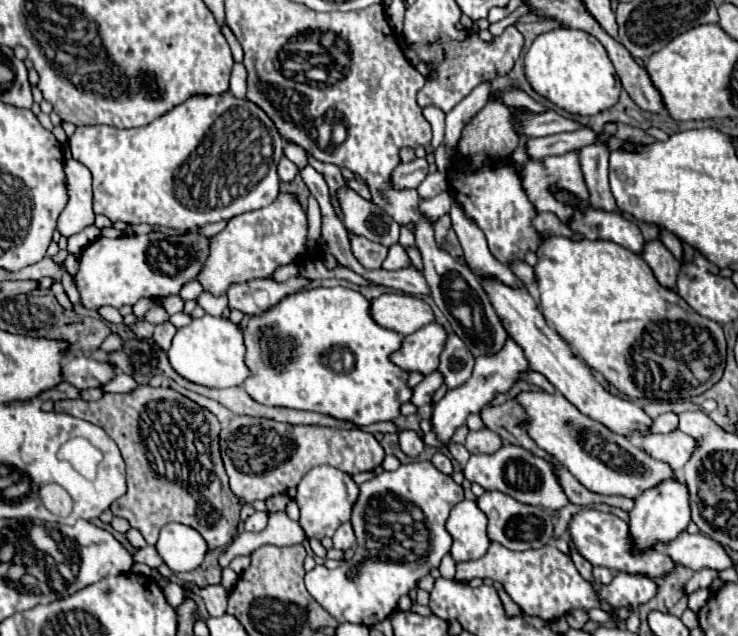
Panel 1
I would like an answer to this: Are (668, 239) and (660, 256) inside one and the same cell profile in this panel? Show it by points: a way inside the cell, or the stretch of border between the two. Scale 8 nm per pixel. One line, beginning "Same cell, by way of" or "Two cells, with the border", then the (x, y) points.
Two cells, with the border (661, 240), (676, 259), (684, 262)

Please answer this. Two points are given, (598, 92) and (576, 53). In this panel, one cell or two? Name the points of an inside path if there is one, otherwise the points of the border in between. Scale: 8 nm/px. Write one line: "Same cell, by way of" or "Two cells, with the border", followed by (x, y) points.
Same cell, by way of (573, 70)

